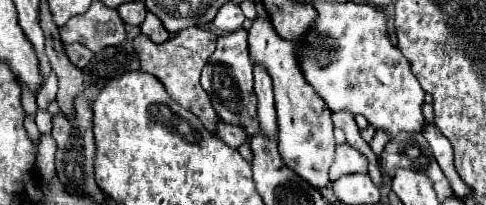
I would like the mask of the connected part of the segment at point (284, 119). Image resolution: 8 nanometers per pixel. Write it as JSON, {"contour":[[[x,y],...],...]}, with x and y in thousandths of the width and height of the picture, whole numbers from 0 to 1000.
{"contour":[[[529,83],[512,141],[512,268],[516,298],[541,317],[562,385],[570,541],[570,727],[582,795],[648,922],[673,912],[673,844],[689,756],[681,541],[669,522],[669,493],[644,444],[644,424],[636,424],[636,405],[628,395],[603,268],[603,210],[578,190],[549,83]]]}

